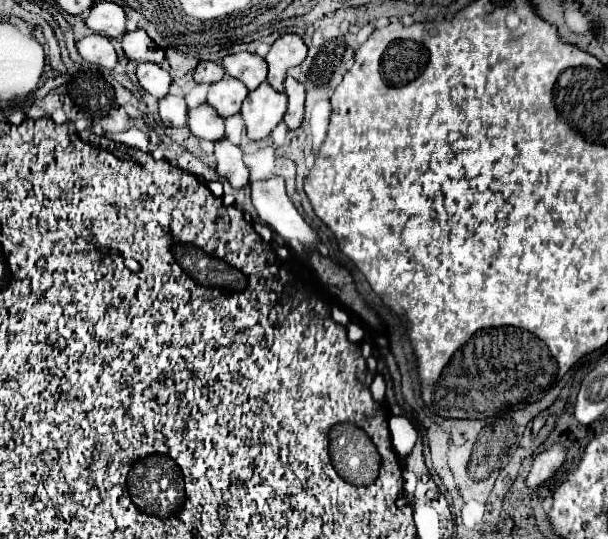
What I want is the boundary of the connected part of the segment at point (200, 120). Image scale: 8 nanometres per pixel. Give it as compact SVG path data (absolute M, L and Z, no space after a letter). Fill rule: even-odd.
M205 102L199 108L191 108L187 112L187 124L193 136L205 138L205 140L221 140L225 136L223 118Z

